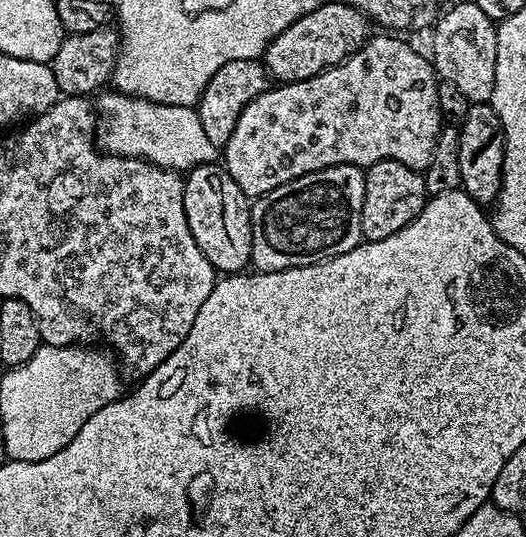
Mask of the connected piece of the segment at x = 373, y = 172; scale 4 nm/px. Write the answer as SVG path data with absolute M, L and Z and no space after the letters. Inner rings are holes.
M381 160L366 167L363 183L365 192L361 228L364 239L368 242L393 236L393 232L408 226L423 211L423 205L429 197L426 177L420 171L409 168L397 160Z

